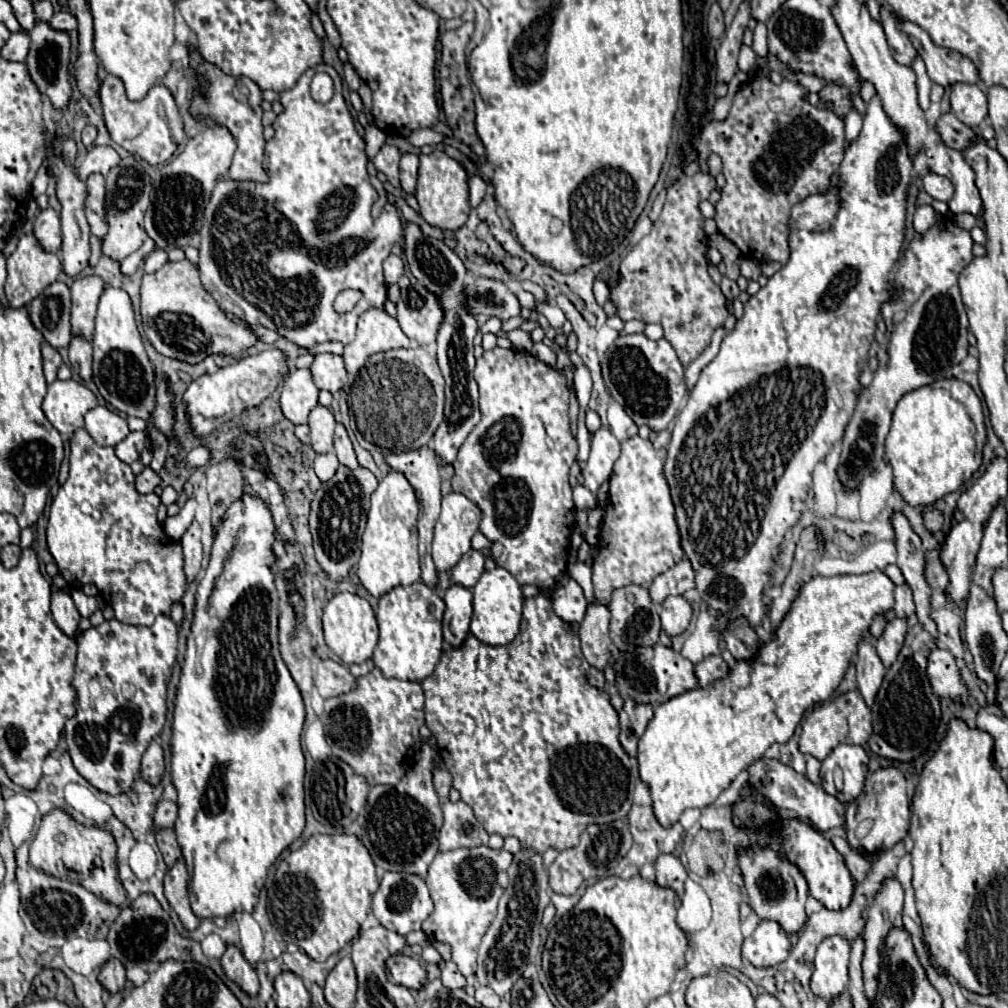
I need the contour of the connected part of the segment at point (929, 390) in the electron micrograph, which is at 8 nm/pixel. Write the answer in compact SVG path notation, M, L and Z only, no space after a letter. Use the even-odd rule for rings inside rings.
M939 379L917 391L903 395L893 411L893 423L885 439L885 459L893 469L893 485L909 505L933 505L937 499L957 491L981 465L983 445L987 441L985 419L979 397L959 379Z

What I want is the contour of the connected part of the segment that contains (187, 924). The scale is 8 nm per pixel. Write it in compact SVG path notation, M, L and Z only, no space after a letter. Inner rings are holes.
M179 859L175 863L175 867L171 867L165 875L165 897L171 905L171 909L179 915L183 927L187 931L195 931L199 925L199 919L191 911L191 905L187 899L187 881L189 881L189 873L185 869L183 859Z

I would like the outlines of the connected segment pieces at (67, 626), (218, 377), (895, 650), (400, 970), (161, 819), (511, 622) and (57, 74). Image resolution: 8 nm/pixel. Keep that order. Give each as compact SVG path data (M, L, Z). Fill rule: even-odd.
M53 589L53 599L51 599L51 611L53 611L53 617L55 617L55 623L57 627L61 627L61 631L69 637L77 637L81 631L79 631L79 621L81 621L81 615L71 599L71 595L67 593L61 593L59 589Z
M271 349L253 357L245 357L229 367L219 369L213 375L203 375L193 379L183 393L183 401L195 437L207 437L223 423L231 421L233 417L241 415L251 407L257 407L265 397L269 397L277 389L279 381L287 373L287 365L289 363L283 357L283 353L279 349Z
M895 617L893 621L887 623L883 635L873 643L877 647L877 655L881 657L881 661L885 663L887 669L897 659L897 655L903 647L903 641L905 641L905 633L907 633L907 619Z
M397 953L387 959L387 975L395 985L403 985L407 989L421 989L425 983L425 969L415 957Z
M161 799L157 803L157 811L155 811L155 825L157 825L157 829L171 829L175 819L177 819L177 805L173 801Z
M495 567L485 571L477 585L473 587L473 617L471 617L471 633L485 645L505 645L515 639L519 633L523 609L523 593L519 583L513 579L509 571L503 567Z
M37 21L33 29L29 31L31 35L31 47L29 55L25 59L29 77L37 85L39 93L45 95L55 109L65 109L71 101L73 87L71 87L71 77L69 77L69 65L71 65L71 37L67 31L53 31L47 21Z

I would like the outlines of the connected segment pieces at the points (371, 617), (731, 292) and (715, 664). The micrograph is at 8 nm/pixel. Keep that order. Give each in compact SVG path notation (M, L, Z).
M337 593L323 609L323 631L329 649L347 665L363 663L373 655L373 649L379 639L379 629L375 613L367 599L353 593Z
M721 261L721 263L718 265L718 268L722 275L722 279L720 283L721 290L725 295L725 298L730 302L730 307L728 309L728 312L730 314L733 314L734 313L734 309L732 305L733 300L739 296L740 289L736 281L731 280L726 276L725 264L723 261Z
M709 655L707 659L703 659L701 663L695 665L695 675L699 679L699 685L707 687L709 683L713 683L713 681L723 679L725 675L729 675L729 665L721 657Z

